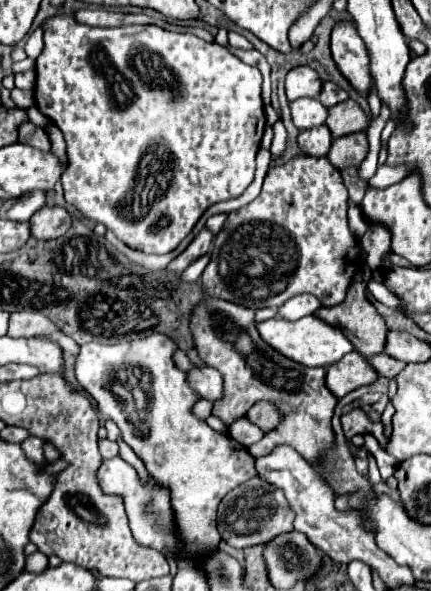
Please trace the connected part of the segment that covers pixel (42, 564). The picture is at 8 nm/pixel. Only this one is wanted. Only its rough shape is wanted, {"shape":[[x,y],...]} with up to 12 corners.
{"shape":[[42,553],[26,555],[26,569],[42,571],[48,567],[48,557]]}

